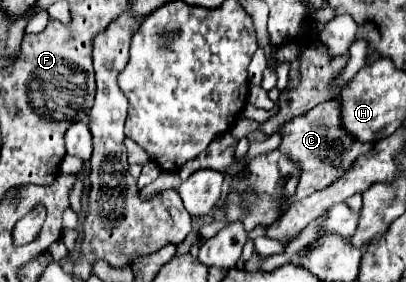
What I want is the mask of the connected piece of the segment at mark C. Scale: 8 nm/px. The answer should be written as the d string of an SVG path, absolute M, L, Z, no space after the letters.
M329 101L329 103L321 103L315 109L311 109L307 115L299 117L299 119L291 119L291 123L287 123L287 127L283 127L283 131L279 131L283 135L283 143L281 143L281 151L291 155L291 159L295 159L301 167L303 167L303 175L299 177L299 185L297 185L297 193L281 203L281 211L285 211L289 207L291 201L295 199L303 199L307 195L311 195L313 191L325 189L327 185L335 183L339 179L339 175L343 175L353 161L359 155L365 155L367 151L371 151L371 143L355 143L353 139L347 139L347 135L339 135L339 103L337 101Z

